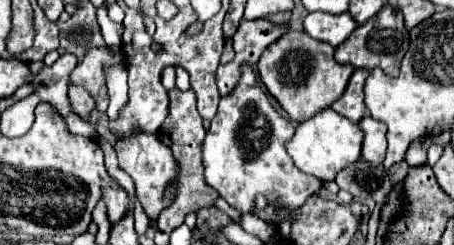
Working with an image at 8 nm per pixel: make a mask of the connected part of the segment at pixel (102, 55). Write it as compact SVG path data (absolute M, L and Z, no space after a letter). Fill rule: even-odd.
M92 47L86 51L86 57L82 63L76 65L72 71L70 81L74 85L84 85L90 95L96 99L96 107L100 111L108 109L108 91L106 91L106 73L104 69L110 65L124 65L126 57L122 53L110 53L108 47ZM102 81L104 81L104 93L102 93Z

